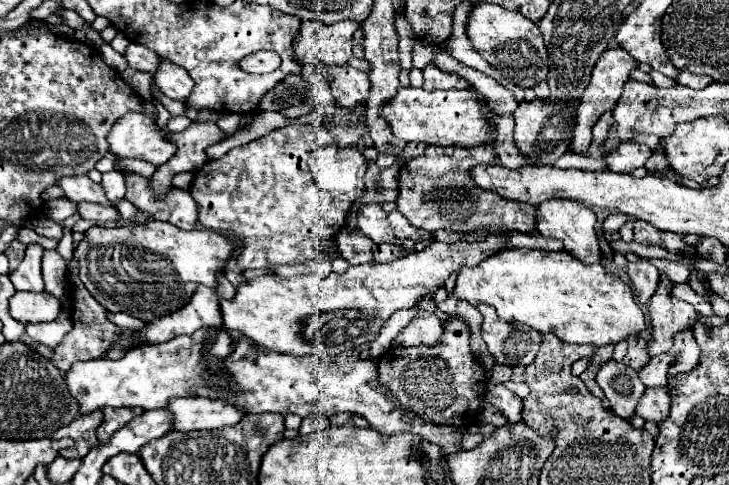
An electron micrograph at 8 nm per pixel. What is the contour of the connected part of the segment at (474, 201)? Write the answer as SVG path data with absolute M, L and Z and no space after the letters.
M486 144L484 148L468 150L468 158L462 158L462 164L452 164L448 170L448 158L432 160L434 168L422 168L418 158L406 162L398 176L398 210L408 218L408 222L416 228L436 232L438 228L454 230L454 232L474 232L474 230L490 230L490 228L508 228L518 232L536 230L536 208L530 204L516 204L512 200L504 200L494 192L484 192L472 184L470 176L448 176L448 172L468 172L474 164L494 164L494 148Z

